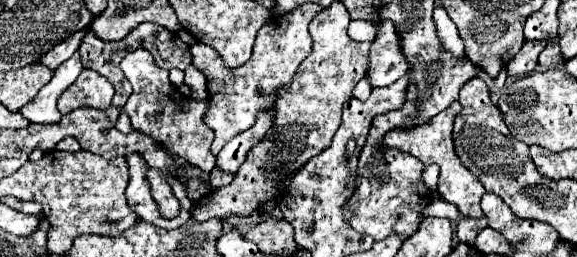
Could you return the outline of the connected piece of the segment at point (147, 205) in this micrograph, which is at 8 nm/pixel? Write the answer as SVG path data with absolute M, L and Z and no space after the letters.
M132 153L132 155L126 157L126 163L128 163L128 169L130 169L130 183L128 183L128 189L126 189L126 201L132 207L132 211L136 211L138 219L152 223L154 227L162 227L162 229L178 229L178 227L182 227L184 223L190 221L190 199L184 191L184 185L176 177L170 177L168 185L172 187L174 197L180 201L182 211L176 219L166 221L160 215L156 215L156 203L150 195L150 187L148 187L148 181L146 181L146 161L142 159L142 155Z

